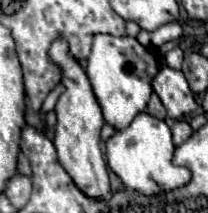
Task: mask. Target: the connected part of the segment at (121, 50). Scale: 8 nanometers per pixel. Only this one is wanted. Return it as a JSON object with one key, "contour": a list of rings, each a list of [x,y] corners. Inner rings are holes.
{"contour":[[[96,35],[92,43],[90,57],[86,59],[86,75],[100,103],[102,115],[108,125],[116,131],[126,129],[132,119],[142,113],[152,95],[152,73],[154,57],[142,47],[136,37],[114,37],[114,35]]]}

